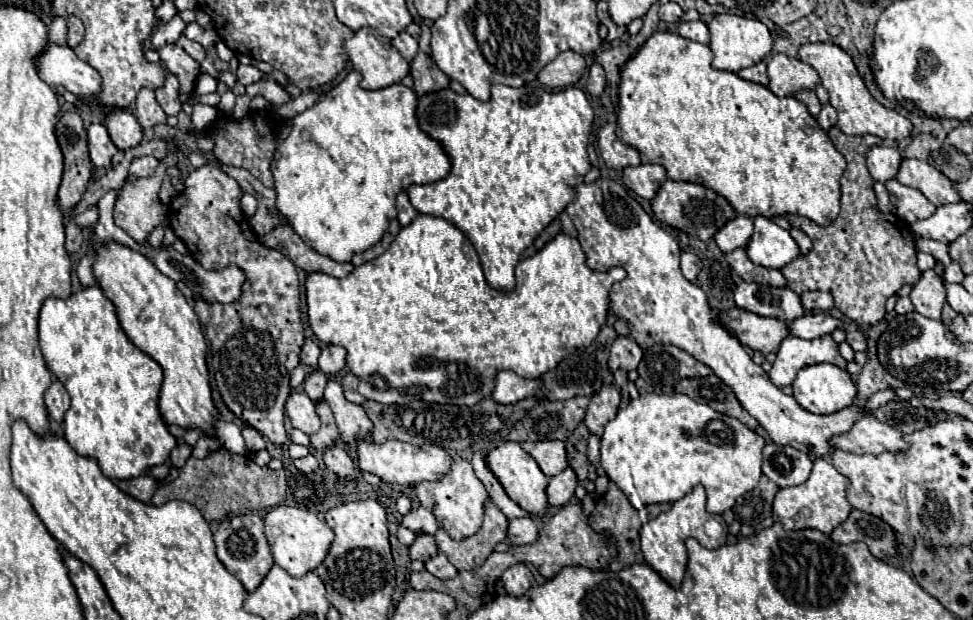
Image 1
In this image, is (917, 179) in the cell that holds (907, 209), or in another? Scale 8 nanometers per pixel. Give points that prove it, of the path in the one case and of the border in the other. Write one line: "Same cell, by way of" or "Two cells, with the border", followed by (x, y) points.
Two cells, with the border (896, 178), (900, 183), (902, 183), (902, 185), (906, 185), (906, 187), (912, 187), (912, 189), (918, 189), (918, 191), (921, 191), (937, 208)

